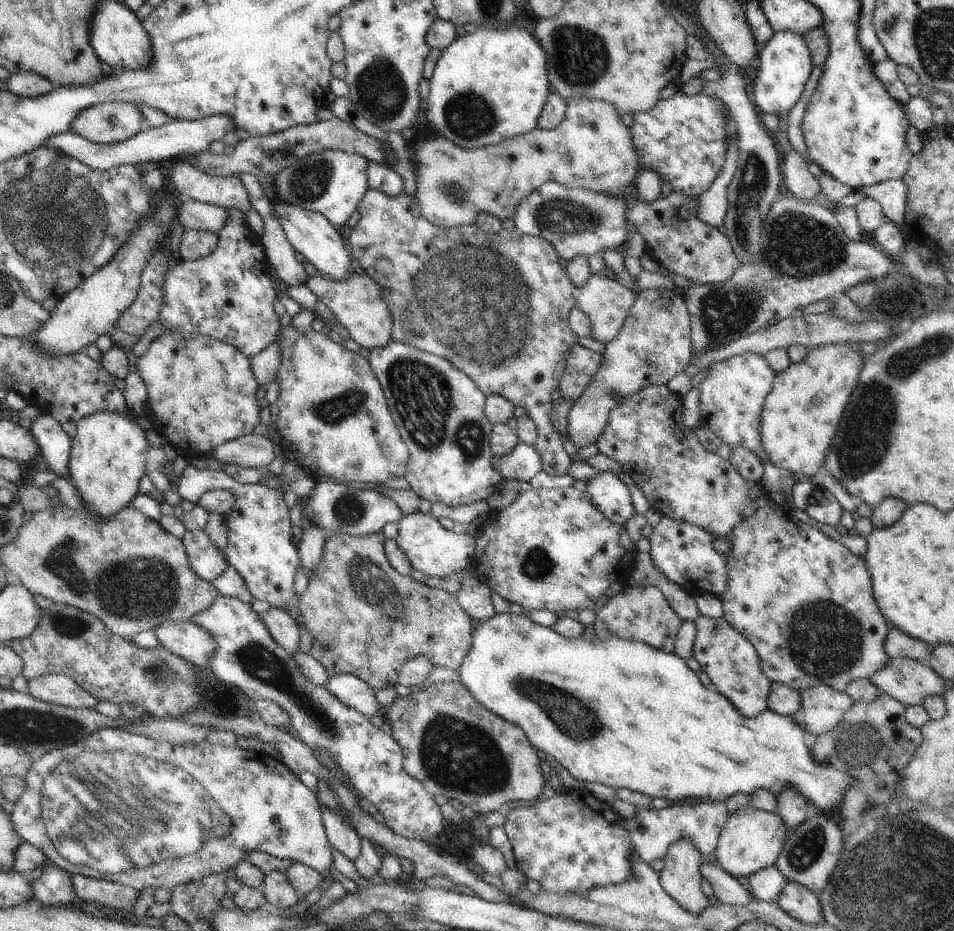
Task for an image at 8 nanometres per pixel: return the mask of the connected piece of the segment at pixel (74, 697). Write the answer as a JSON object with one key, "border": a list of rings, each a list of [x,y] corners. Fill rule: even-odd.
{"border":[[[50,673],[32,679],[29,694],[34,698],[75,709],[94,709],[100,699],[87,693],[73,678]]]}

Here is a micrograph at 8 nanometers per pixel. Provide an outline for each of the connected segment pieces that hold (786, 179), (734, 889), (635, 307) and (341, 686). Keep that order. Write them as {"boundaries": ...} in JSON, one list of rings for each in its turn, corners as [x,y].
{"boundaries":[[[[793,149],[782,159],[781,176],[785,193],[796,199],[810,202],[821,191],[806,162]]],[[[703,862],[701,875],[710,882],[714,895],[724,904],[744,906],[754,901],[753,894],[734,878],[727,870],[718,865]]],[[[681,287],[646,289],[635,295],[634,304],[630,307],[618,336],[606,343],[599,369],[594,373],[582,396],[570,409],[568,438],[576,446],[591,450],[595,440],[602,434],[607,425],[609,412],[619,405],[620,399],[631,397],[652,385],[666,385],[674,376],[684,372],[693,355],[693,342],[690,333],[691,320],[685,301],[685,291]]],[[[350,673],[330,677],[324,688],[334,695],[342,704],[347,704],[371,718],[384,712],[378,704],[375,692],[361,678]]]]}

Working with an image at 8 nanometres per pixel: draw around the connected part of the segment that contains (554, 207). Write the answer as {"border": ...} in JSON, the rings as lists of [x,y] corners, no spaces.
{"border":[[[548,181],[527,196],[518,208],[515,228],[522,234],[545,238],[568,262],[577,256],[593,257],[603,251],[614,251],[624,246],[634,228],[627,221],[626,195],[606,194],[602,191],[562,186]]]}

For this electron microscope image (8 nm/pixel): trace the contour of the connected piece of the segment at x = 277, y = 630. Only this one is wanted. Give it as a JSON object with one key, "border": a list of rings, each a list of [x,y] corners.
{"border":[[[271,607],[264,616],[265,625],[272,638],[284,650],[293,654],[301,648],[300,629],[296,625],[296,621],[290,613],[284,609]]]}

